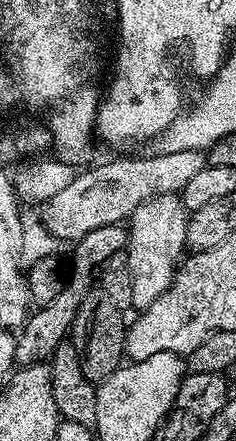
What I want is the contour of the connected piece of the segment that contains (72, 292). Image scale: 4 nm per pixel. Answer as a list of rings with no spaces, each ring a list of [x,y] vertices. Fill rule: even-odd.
[[[116,224],[110,226],[97,227],[94,231],[90,231],[85,237],[75,242],[74,248],[76,250],[72,253],[72,269],[70,265],[70,272],[67,274],[66,283],[62,287],[62,291],[58,291],[58,295],[54,295],[54,299],[49,305],[39,306],[29,316],[28,320],[24,322],[24,328],[16,333],[16,365],[23,367],[25,365],[35,365],[37,363],[44,363],[51,358],[52,353],[62,344],[65,344],[68,333],[68,328],[76,321],[76,312],[80,309],[80,304],[88,297],[88,292],[91,291],[92,285],[94,289],[94,282],[98,277],[98,270],[104,261],[121,252],[128,243],[128,230],[123,224]]]

